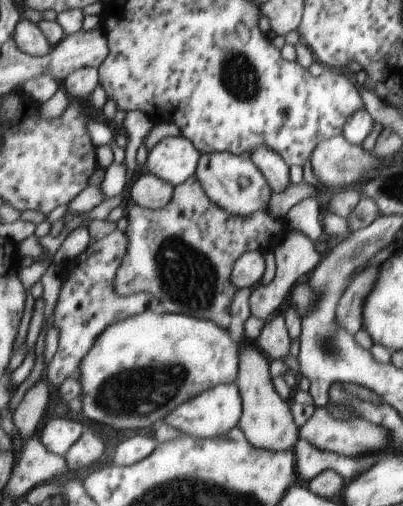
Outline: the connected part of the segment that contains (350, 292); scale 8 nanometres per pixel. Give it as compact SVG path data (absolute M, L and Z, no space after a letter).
M380 257L365 266L364 270L348 284L336 308L334 308L334 322L338 328L344 328L352 336L362 328L362 304L370 294L376 278L380 272Z

